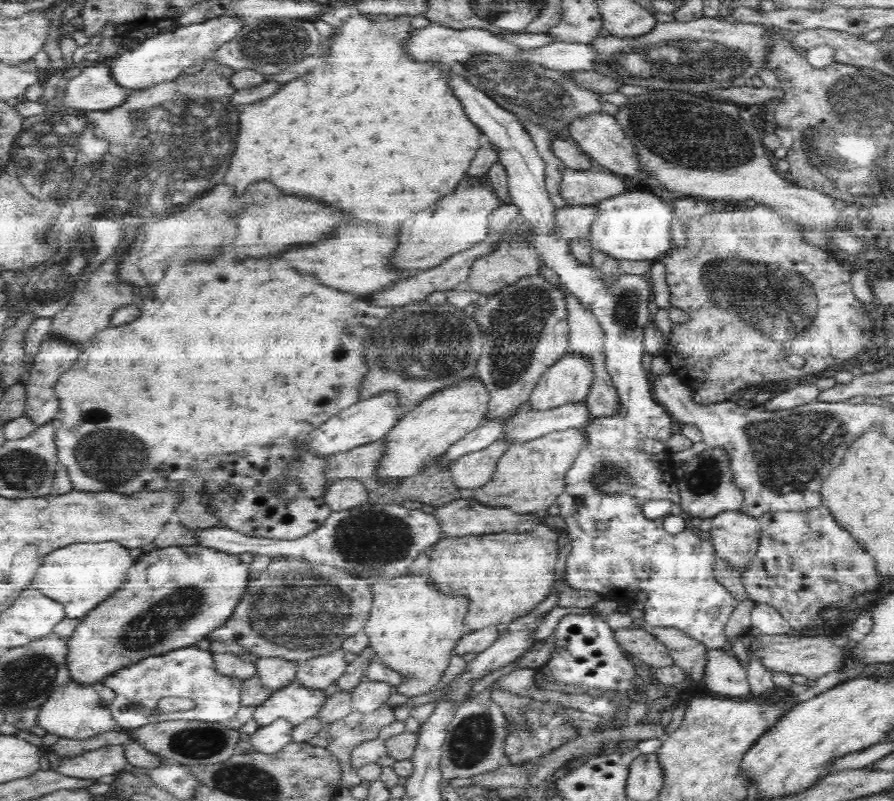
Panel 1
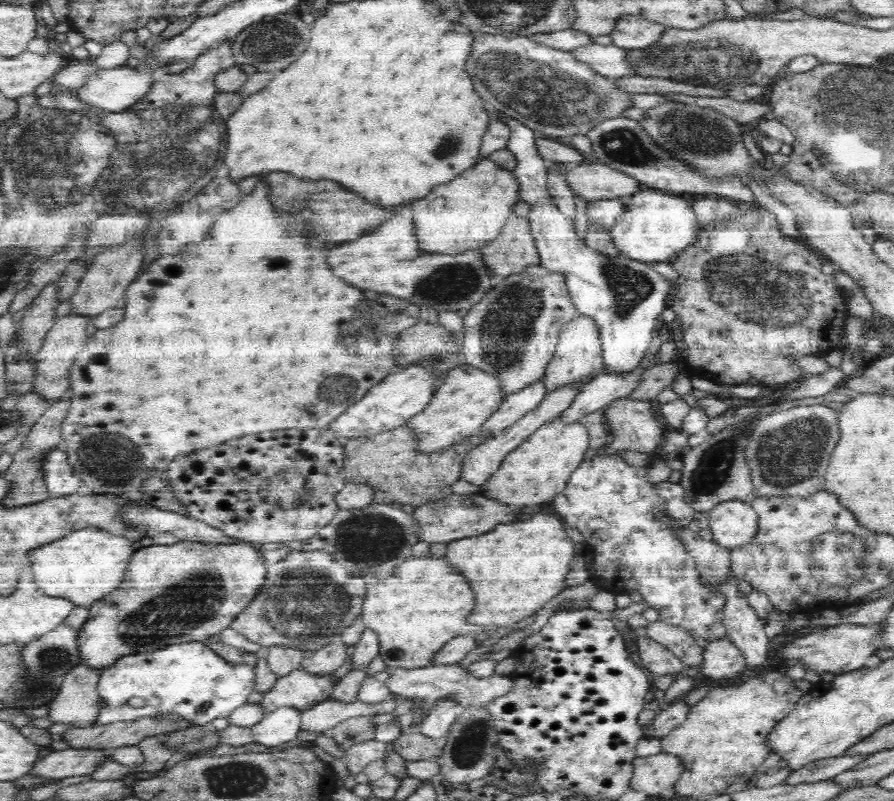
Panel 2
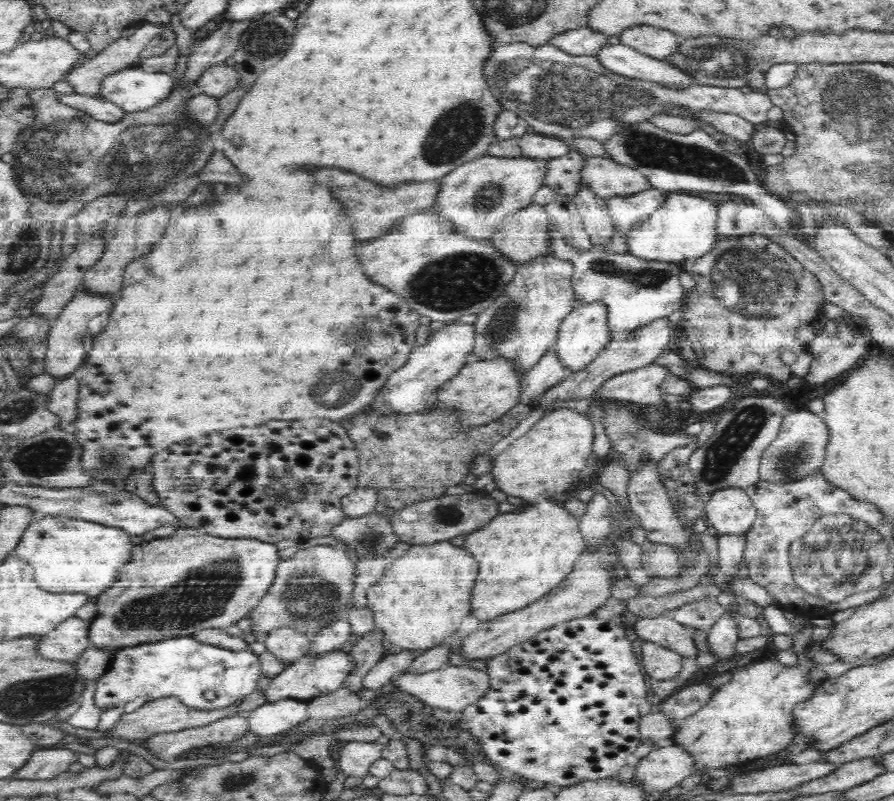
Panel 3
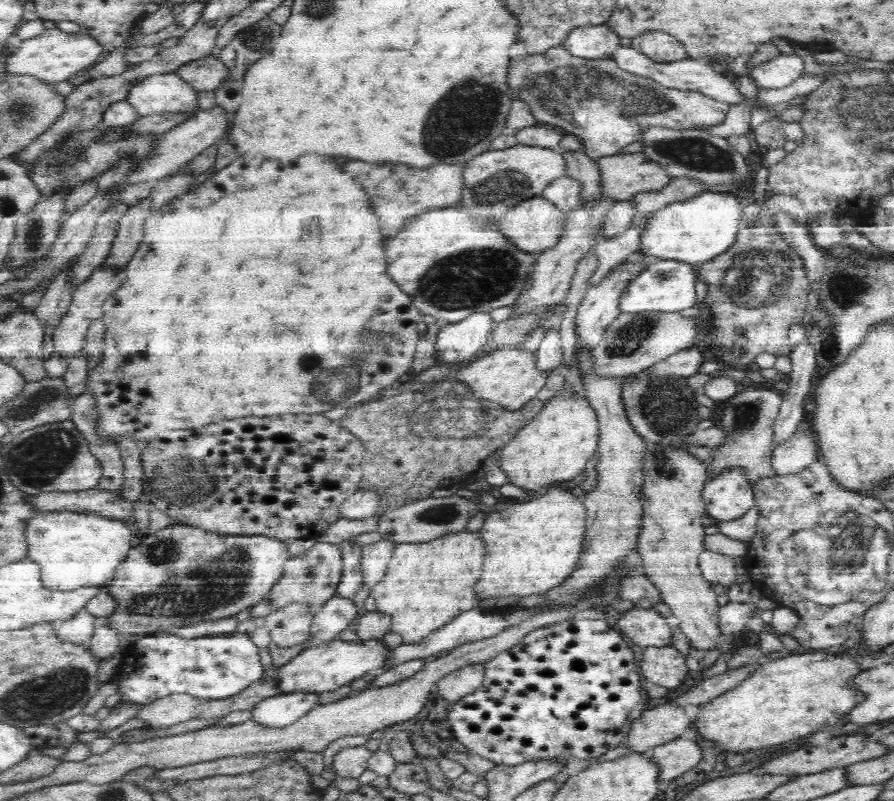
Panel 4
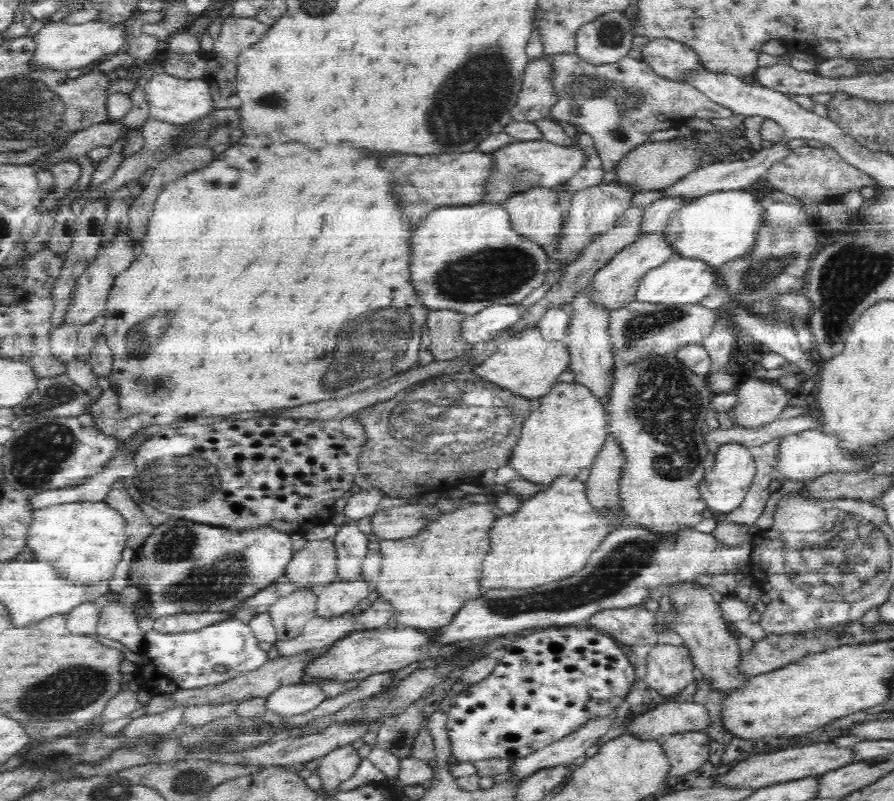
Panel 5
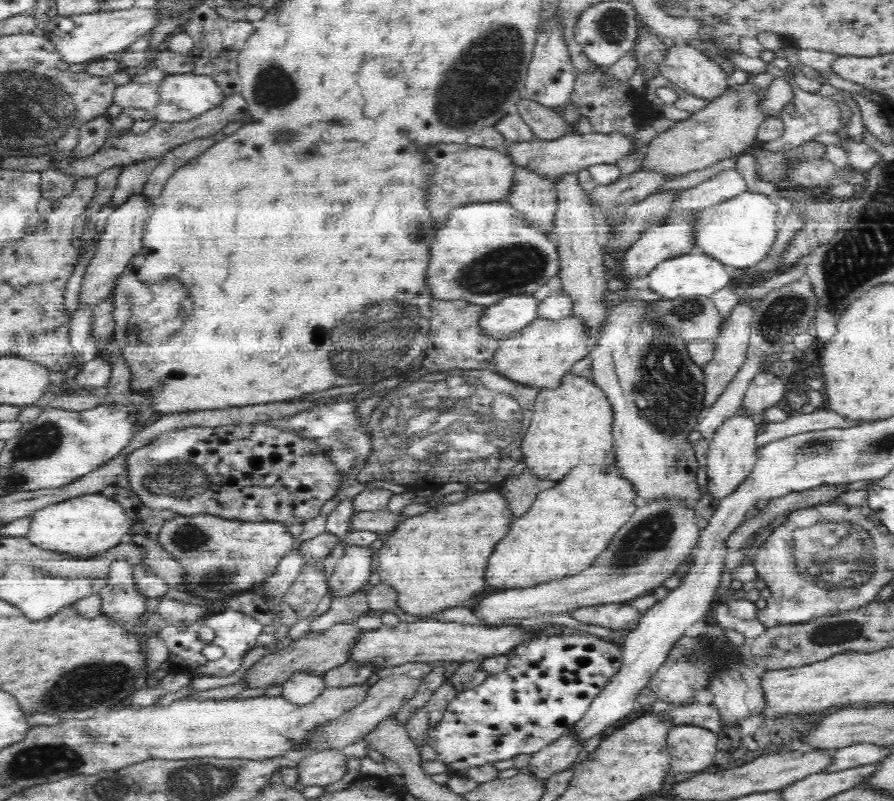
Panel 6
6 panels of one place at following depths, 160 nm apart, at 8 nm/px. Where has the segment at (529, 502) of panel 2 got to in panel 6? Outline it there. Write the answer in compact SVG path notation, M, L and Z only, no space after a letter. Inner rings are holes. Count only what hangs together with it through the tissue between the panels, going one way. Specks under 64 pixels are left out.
M570 372L567 376L561 379L560 385L554 390L541 390L536 400L531 406L533 414L530 418L528 431L525 432L524 438L521 439L520 450L521 450L521 462L524 463L524 466L528 472L532 473L532 476L538 478L539 480L552 480L560 481L561 478L564 478L572 468L580 465L594 465L600 464L605 457L605 453L608 450L612 450L612 424L613 424L613 413L612 408L608 404L608 399L604 397L604 394L601 393L600 388L595 386L593 383L587 381L587 378L577 377L576 375L571 375Z

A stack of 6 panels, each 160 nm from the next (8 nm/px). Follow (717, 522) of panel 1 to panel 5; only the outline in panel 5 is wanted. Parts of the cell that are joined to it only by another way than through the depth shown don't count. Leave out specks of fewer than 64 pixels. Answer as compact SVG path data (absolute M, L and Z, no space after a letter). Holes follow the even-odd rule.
M738 444L722 445L715 454L715 460L712 470L702 478L699 492L707 507L723 516L736 510L748 495L755 470L754 450Z

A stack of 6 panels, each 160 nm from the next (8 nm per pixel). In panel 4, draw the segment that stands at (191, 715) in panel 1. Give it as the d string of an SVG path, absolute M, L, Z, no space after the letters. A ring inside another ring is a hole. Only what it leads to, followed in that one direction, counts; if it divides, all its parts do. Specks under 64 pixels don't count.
M175 633L146 636L130 645L115 673L118 690L105 707L110 714L118 703L142 706L172 693L188 694L201 701L226 701L262 679L260 650L247 636L182 638Z

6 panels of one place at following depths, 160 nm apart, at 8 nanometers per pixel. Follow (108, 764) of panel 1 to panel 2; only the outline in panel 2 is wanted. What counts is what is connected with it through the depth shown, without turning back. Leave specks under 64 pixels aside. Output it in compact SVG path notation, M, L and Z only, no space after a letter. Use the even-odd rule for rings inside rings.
M64 749L53 751L35 762L32 774L50 778L86 776L98 770L106 761L114 761L108 749Z

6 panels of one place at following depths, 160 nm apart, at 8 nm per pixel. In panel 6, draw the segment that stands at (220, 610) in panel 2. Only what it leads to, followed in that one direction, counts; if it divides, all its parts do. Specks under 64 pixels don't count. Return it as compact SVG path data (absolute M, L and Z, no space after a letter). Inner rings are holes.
M177 515L161 526L157 541L160 548L176 561L180 582L176 590L207 600L215 609L232 602L232 596L257 588L271 577L280 561L295 547L295 536L289 528L277 522L225 521L210 516L182 517Z

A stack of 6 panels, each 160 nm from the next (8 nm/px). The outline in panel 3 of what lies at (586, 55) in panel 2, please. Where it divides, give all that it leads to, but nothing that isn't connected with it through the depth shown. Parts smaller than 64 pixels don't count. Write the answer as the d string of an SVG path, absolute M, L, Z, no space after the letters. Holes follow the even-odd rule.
M622 43L606 44L594 54L598 63L606 70L620 76L647 80L658 84L683 84L692 86L692 78L662 59L640 54Z

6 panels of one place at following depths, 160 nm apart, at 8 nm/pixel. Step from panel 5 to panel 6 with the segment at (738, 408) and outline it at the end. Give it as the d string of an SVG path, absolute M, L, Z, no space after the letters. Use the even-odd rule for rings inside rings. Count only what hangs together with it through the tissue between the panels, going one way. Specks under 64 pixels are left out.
M759 372L750 382L741 409L745 411L744 414L760 422L764 420L764 410L776 406L787 396L786 384L780 378L769 372Z

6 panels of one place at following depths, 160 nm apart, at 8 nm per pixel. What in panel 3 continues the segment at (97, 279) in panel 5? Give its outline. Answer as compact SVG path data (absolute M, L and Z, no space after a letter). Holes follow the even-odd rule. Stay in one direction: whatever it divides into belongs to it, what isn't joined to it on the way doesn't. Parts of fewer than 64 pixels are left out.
M79 292L64 307L60 316L52 322L45 339L46 351L44 358L44 374L54 379L57 385L66 381L68 377L83 365L87 350L89 349L89 328L91 318L102 314L108 308L114 306L115 299L112 297L88 296L88 293Z

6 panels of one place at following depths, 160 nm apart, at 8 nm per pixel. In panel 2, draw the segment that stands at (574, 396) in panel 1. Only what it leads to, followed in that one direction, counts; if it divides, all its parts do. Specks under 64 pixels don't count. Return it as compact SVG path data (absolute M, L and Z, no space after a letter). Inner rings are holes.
M578 317L560 333L556 354L542 378L545 396L559 393L562 389L579 389L587 385L604 370L600 333L592 319Z

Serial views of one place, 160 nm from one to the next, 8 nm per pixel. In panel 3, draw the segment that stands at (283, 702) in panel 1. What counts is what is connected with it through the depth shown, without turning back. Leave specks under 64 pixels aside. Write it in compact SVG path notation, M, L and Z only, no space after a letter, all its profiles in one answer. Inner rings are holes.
M336 651L318 658L312 658L310 655L303 656L293 665L288 665L283 671L271 678L268 688L265 690L266 702L275 703L284 699L294 701L304 701L308 703L323 694L328 694L343 687L344 678L348 676L349 670L352 670L352 659L349 654L342 651Z

